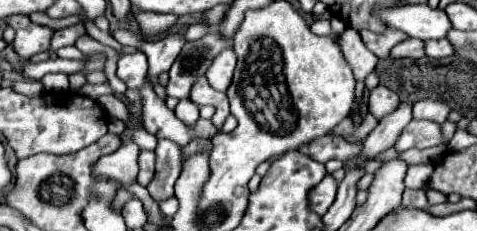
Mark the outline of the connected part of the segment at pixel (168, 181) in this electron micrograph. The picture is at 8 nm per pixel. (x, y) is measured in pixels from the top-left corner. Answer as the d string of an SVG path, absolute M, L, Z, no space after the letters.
M158 141L156 147L156 175L148 185L150 197L160 203L174 195L174 183L182 171L180 147L172 141Z

